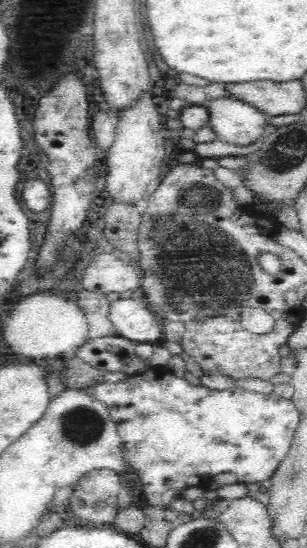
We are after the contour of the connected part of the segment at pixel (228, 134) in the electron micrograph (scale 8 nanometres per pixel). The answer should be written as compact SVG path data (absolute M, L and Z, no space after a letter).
M232 96L208 102L209 124L213 137L234 146L248 146L269 132L267 117L254 107L244 104Z

